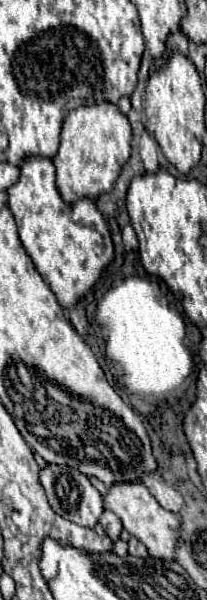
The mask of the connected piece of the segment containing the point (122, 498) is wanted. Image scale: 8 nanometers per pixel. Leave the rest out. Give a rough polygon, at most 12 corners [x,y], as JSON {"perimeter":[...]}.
{"perimeter":[[116,483],[104,507],[152,557],[174,559],[182,521],[142,483]]}

